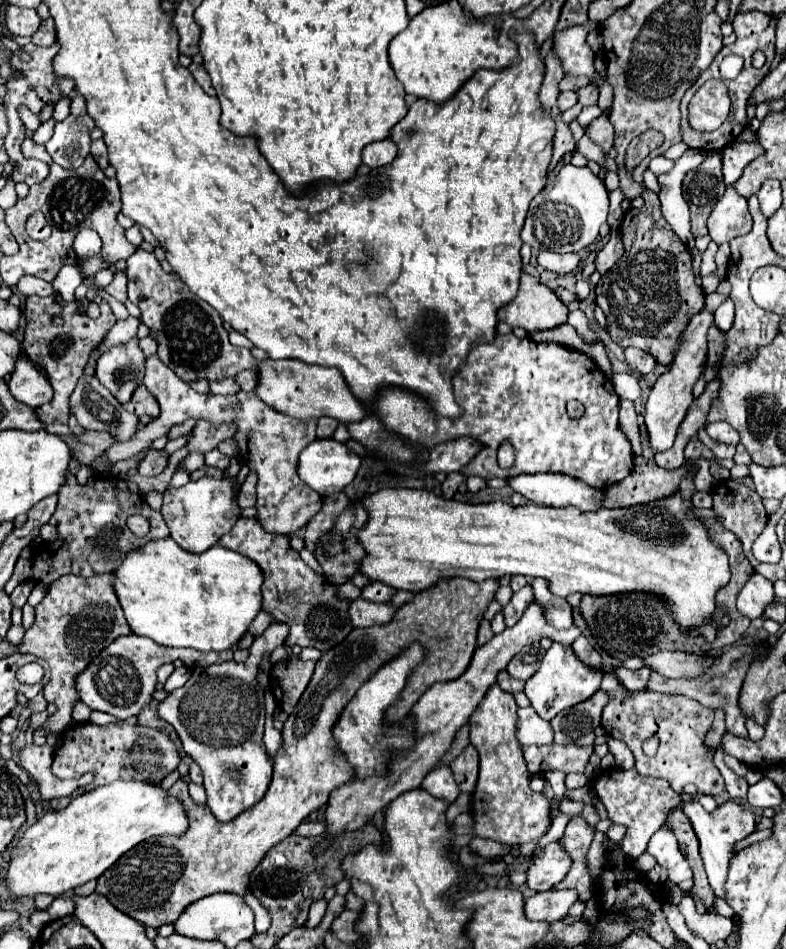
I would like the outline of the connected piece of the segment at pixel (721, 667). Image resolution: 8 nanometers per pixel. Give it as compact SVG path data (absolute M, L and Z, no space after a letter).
M729 646L725 648L721 654L717 654L715 658L715 666L707 672L707 676L695 678L695 680L669 680L665 676L661 676L659 672L651 670L649 682L645 686L645 692L681 692L681 694L689 694L691 698L697 698L701 704L707 704L709 708L723 708L726 715L726 731L737 737L747 737L746 718L743 716L739 708L739 692L741 692L741 684L745 678L745 672L749 668L749 664L753 662L753 652L757 652L753 646Z

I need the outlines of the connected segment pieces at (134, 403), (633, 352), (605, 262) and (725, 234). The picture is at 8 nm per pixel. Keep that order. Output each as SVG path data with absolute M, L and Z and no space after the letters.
M141 384L141 388L137 388L137 392L133 394L133 398L125 404L125 410L135 414L135 416L151 416L157 418L159 416L159 404L155 400L155 396Z
M625 348L625 362L637 370L641 376L649 374L655 368L655 358L639 348Z
M611 228L609 242L597 252L597 258L595 258L597 272L605 274L605 272L607 272L607 270L609 270L621 256L623 256L623 242L621 242L619 228Z
M727 188L727 192L715 204L707 222L711 240L717 244L731 242L737 236L747 234L751 226L753 226L753 220L749 214L747 200L739 196L733 188Z

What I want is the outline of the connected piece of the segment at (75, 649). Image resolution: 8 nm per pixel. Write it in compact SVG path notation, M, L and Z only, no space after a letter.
M73 574L61 576L49 586L45 598L37 604L37 618L31 630L25 632L23 644L17 650L35 654L49 664L51 680L45 684L43 694L47 702L57 706L57 712L33 732L33 746L45 746L47 734L63 732L67 724L71 724L71 706L79 700L73 684L77 672L85 670L93 656L97 656L97 652L101 652L115 638L131 632L119 598L113 590L113 578L113 574L101 574L93 578L81 578Z

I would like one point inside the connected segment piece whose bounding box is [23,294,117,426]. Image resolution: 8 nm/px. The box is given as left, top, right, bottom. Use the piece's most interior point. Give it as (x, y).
(63, 350)

